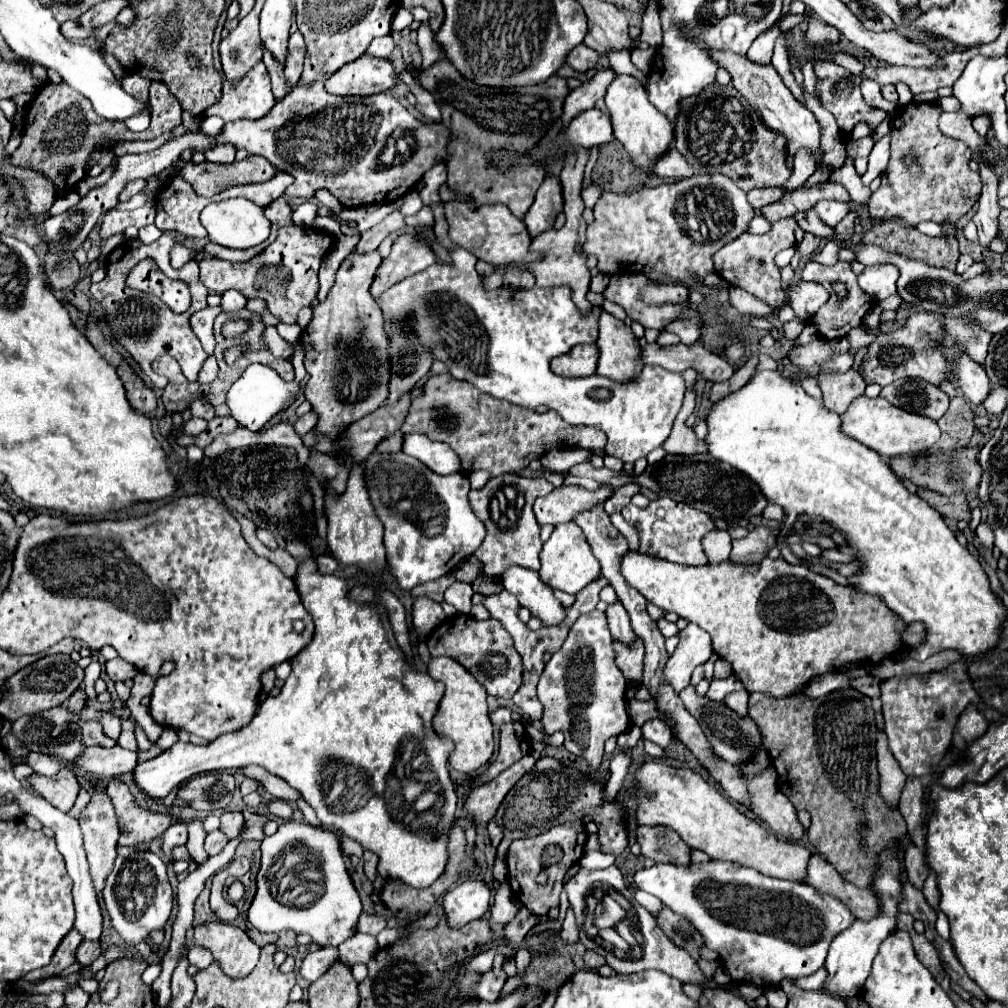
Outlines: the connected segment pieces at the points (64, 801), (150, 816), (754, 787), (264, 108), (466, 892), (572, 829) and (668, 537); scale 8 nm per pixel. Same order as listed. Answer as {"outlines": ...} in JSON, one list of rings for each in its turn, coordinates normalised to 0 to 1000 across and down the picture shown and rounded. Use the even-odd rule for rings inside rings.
{"outlines":[[[[62,762],[56,770],[30,768],[28,776],[32,786],[46,792],[52,800],[56,800],[62,806],[67,806],[73,800],[79,784],[79,776],[71,762]]],[[[119,774],[107,776],[105,786],[113,796],[115,813],[119,817],[119,839],[149,839],[149,835],[159,825],[163,825],[171,817],[177,817],[177,813],[169,808],[157,808],[137,802],[127,780]]],[[[764,760],[750,772],[736,770],[744,792],[746,792],[746,806],[756,812],[768,825],[776,831],[792,835],[798,829],[798,821],[790,812],[790,804],[784,794],[772,784],[770,780],[770,764]]],[[[258,62],[244,73],[244,77],[240,77],[236,89],[220,89],[220,97],[202,113],[218,115],[224,121],[240,117],[256,119],[264,115],[272,103],[274,97],[268,89],[268,75],[264,71],[264,65]]],[[[462,873],[444,883],[438,891],[438,901],[444,919],[458,921],[460,917],[478,911],[486,897],[486,881],[478,873]]],[[[577,813],[562,815],[556,819],[550,819],[542,827],[536,827],[532,831],[522,833],[510,833],[504,843],[504,877],[512,891],[528,905],[544,905],[546,901],[554,899],[554,889],[558,883],[558,871],[563,865],[567,857],[571,857],[579,845],[581,845],[581,833],[583,825]],[[536,865],[544,867],[544,877],[536,879],[532,877],[532,869]]],[[[655,494],[647,496],[643,504],[633,504],[629,500],[623,500],[617,504],[617,512],[623,520],[631,522],[635,528],[635,548],[643,548],[645,552],[655,552],[669,560],[679,562],[694,562],[700,558],[700,550],[696,546],[696,532],[708,524],[704,512],[685,500],[671,498],[667,494]]]]}

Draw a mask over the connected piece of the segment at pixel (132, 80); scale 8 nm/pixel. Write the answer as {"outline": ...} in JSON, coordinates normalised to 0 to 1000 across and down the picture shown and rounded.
{"outline":[[[127,73],[119,79],[123,83],[123,89],[129,95],[135,95],[135,99],[147,99],[147,87],[149,87],[149,79],[143,79],[141,75],[135,73]]]}

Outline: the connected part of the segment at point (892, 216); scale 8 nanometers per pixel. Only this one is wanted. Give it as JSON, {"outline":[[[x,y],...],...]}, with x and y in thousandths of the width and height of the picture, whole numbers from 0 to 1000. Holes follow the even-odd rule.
{"outline":[[[903,101],[893,105],[885,115],[883,129],[883,161],[875,173],[873,187],[865,192],[861,208],[869,218],[891,218],[899,224],[909,224],[917,218],[925,220],[950,220],[972,196],[972,175],[964,171],[960,161],[962,147],[954,139],[937,135],[931,127],[931,101]],[[905,153],[915,171],[905,175],[897,167],[897,157]]]}

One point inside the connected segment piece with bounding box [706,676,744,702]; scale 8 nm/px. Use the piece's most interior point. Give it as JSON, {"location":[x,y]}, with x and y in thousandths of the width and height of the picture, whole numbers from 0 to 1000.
{"location":[712,684]}

